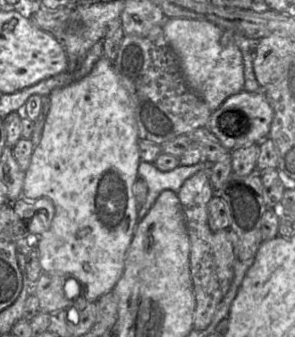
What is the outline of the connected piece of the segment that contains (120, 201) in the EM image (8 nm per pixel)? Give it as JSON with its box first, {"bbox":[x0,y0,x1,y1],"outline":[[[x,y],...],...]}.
{"bbox":[21,56,141,302],"outline":[[[102,56],[93,66],[88,75],[74,81],[73,83],[60,88],[53,89],[49,96],[50,109],[42,130],[42,136],[39,144],[34,147],[29,167],[25,171],[24,183],[21,197],[26,200],[37,200],[39,198],[48,198],[55,207],[54,218],[50,225],[50,230],[44,232],[38,242],[39,262],[43,273],[66,276],[78,280],[81,289],[86,291],[86,300],[88,302],[97,302],[98,299],[111,292],[122,276],[125,265],[125,255],[132,241],[136,225],[138,223],[138,205],[134,195],[134,184],[138,179],[138,167],[141,161],[139,154],[139,136],[138,126],[135,119],[134,104],[130,94],[122,84],[118,76],[114,63],[110,62],[105,56]]]}

